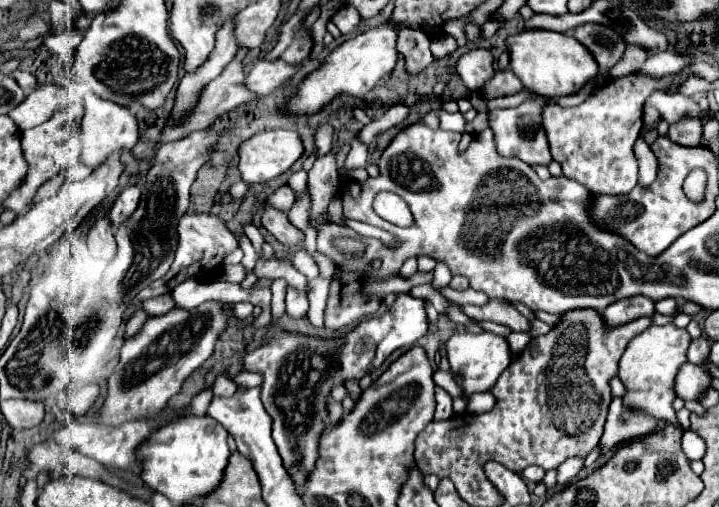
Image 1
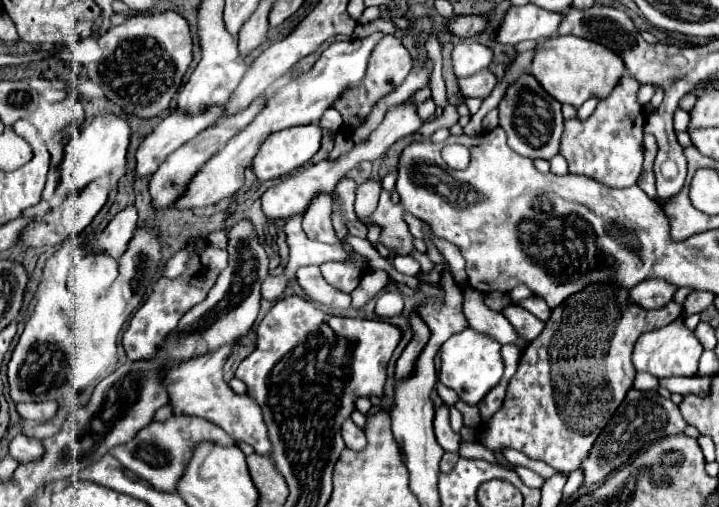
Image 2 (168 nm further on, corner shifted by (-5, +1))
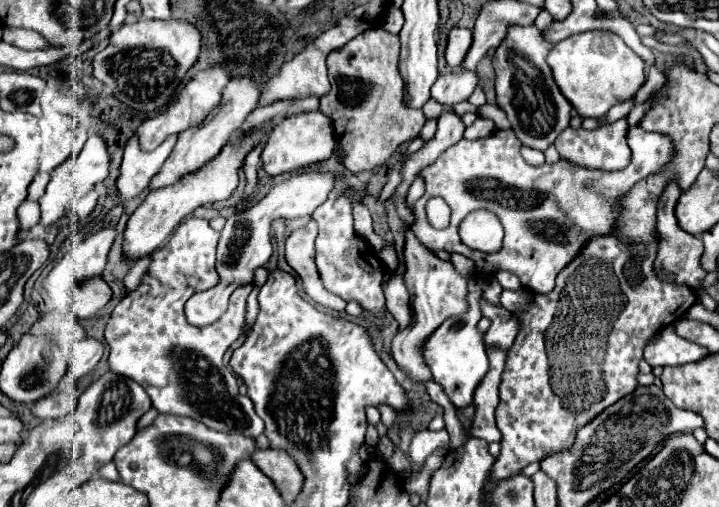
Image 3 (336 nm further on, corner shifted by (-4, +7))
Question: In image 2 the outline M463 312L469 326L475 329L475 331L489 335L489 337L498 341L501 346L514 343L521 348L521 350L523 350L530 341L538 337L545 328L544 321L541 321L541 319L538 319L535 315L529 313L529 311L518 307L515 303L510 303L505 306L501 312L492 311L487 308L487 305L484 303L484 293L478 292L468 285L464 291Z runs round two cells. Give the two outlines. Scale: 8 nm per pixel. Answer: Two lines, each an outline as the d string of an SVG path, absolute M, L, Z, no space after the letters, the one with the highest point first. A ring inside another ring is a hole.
M468 285L464 291L463 312L469 326L479 333L489 335L501 346L514 343L523 350L528 345L519 337L515 328L511 326L511 323L505 319L501 312L487 308L484 303L484 293L478 292Z
M515 303L505 306L501 314L505 316L505 319L515 328L519 337L526 341L527 344L538 337L545 328L544 321L538 319L535 315L529 313L529 311L518 307Z

